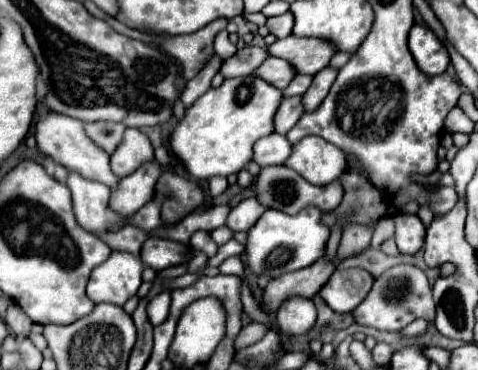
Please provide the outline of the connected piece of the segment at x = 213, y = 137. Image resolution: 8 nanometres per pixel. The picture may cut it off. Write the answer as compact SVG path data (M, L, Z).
M256 75L224 79L218 89L208 89L184 115L170 135L170 147L198 179L232 175L252 161L252 147L260 137L274 131L274 115L282 101L282 91Z

